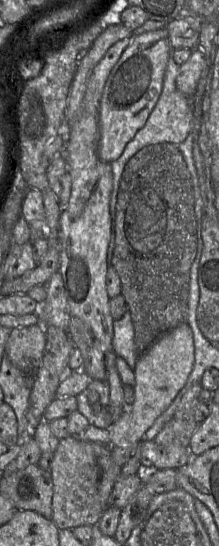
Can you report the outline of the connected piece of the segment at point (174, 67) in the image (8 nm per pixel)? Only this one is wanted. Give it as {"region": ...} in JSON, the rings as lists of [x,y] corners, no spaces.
{"region":[[[170,49],[170,56],[168,59],[163,88],[161,95],[149,115],[145,125],[135,134],[130,142],[125,146],[121,156],[113,162],[110,162],[113,174],[113,186],[110,196],[110,233],[111,227],[115,228],[115,215],[116,215],[116,204],[117,194],[119,190],[119,184],[121,180],[124,168],[129,159],[134,156],[139,150],[145,146],[151,144],[157,144],[161,142],[170,142],[173,144],[181,144],[189,135],[193,129],[193,109],[192,100],[187,98],[176,88],[176,77],[178,75],[180,66],[175,62],[173,53],[176,49]]]}

